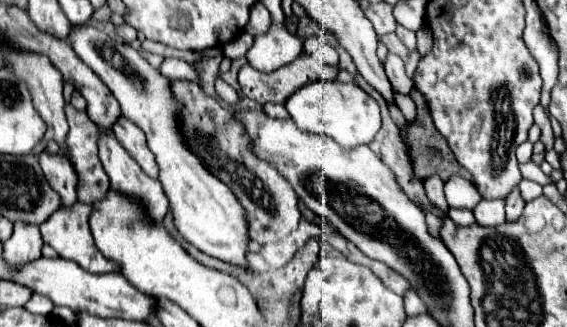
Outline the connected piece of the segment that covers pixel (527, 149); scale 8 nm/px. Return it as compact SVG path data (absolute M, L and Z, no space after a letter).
M527 140L517 146L515 153L520 164L526 163L531 159L533 153L533 144Z

